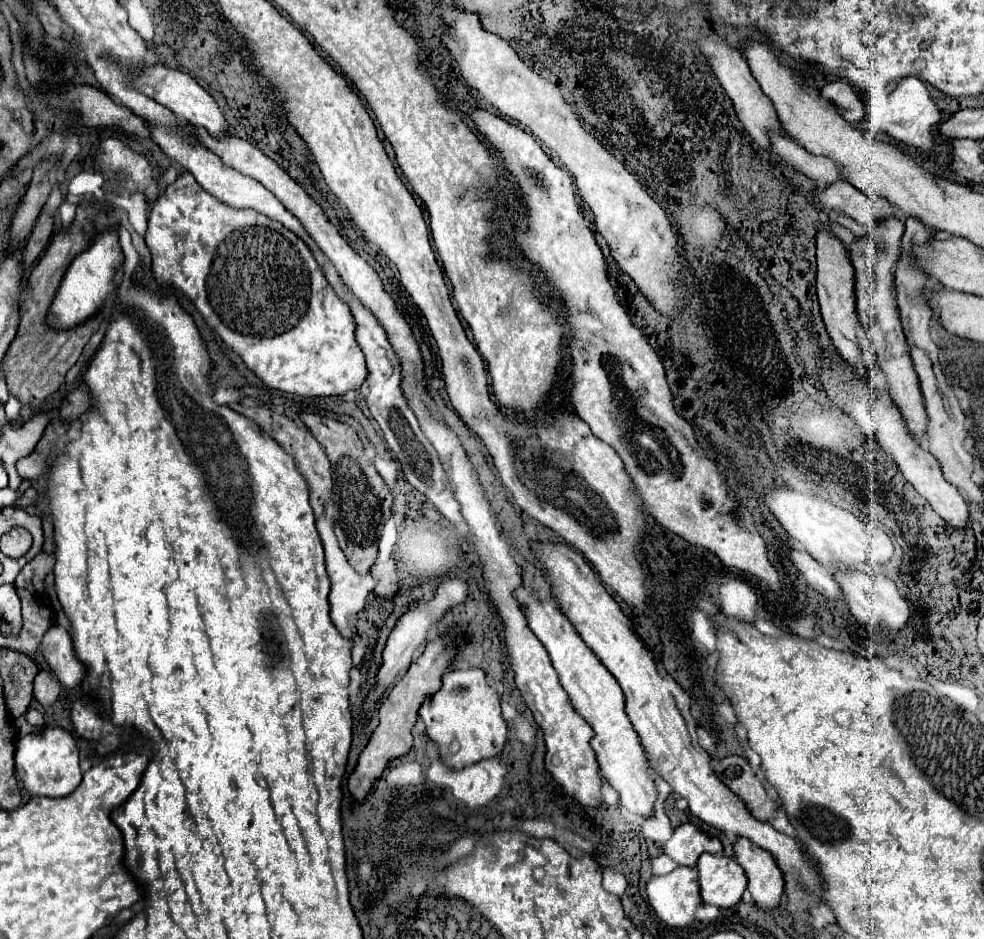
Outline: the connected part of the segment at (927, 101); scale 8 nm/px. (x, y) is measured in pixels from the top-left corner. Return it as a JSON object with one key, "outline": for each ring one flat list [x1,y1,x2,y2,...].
{"outline":[[905,77,889,93,887,101,889,101,889,109,887,109,887,115,885,115,885,119,883,119,879,129,883,133,887,133,889,137,897,139,897,141,903,141,907,145,919,147,923,151,935,149,933,129,939,125,941,113,939,113,939,107,931,101,931,97,927,93,927,87,917,77]]}

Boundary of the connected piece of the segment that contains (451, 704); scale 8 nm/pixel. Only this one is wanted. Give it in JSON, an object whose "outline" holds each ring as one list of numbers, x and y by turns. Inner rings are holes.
{"outline":[[467,669,465,675,443,675,443,685,437,691,437,697,429,697,429,723,425,727,425,733,437,745,441,761,449,769,463,769,471,763,491,759,503,753,507,745,507,723,501,717,499,695,487,683,487,675,481,669]]}

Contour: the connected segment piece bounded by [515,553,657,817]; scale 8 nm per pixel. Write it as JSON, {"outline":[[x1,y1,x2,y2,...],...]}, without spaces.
{"outline":[[515,553,515,559,525,569,525,587,517,593,517,597,521,599,525,607,529,627,545,645,551,657,551,663,559,675,559,683,567,691,573,709,591,725,595,733,595,737,591,739,591,745,603,773,607,775,613,789,619,793,621,805,629,813,649,817,653,813,657,791,651,777,645,771,645,761,647,761,645,751,625,713,625,707,623,707,625,699,623,699,623,691,619,683,607,671,607,667,597,659,597,655,589,651,585,641,577,635,575,627,559,611,557,603,551,597,551,587,545,583,545,579,533,579,533,575,527,571,527,561,519,553]]}

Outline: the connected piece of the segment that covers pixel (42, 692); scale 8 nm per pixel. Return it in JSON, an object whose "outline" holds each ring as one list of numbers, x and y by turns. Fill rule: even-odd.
{"outline":[[47,669,37,675,35,689,33,689,33,699,39,705,45,705,45,707,53,705,59,697,59,691,61,691,61,685,55,679,51,679,51,673]]}

